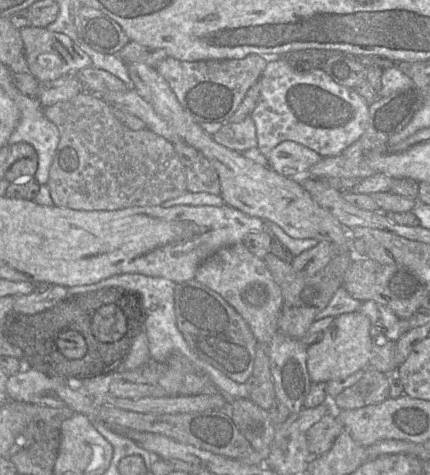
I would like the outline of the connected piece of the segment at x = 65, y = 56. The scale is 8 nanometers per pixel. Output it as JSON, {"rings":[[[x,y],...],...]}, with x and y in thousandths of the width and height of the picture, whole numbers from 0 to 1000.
{"rings":[[[74,55],[49,61],[47,69],[56,93],[65,152],[91,173],[128,168],[153,156],[179,154],[195,143],[212,141],[209,120],[147,69]]]}

